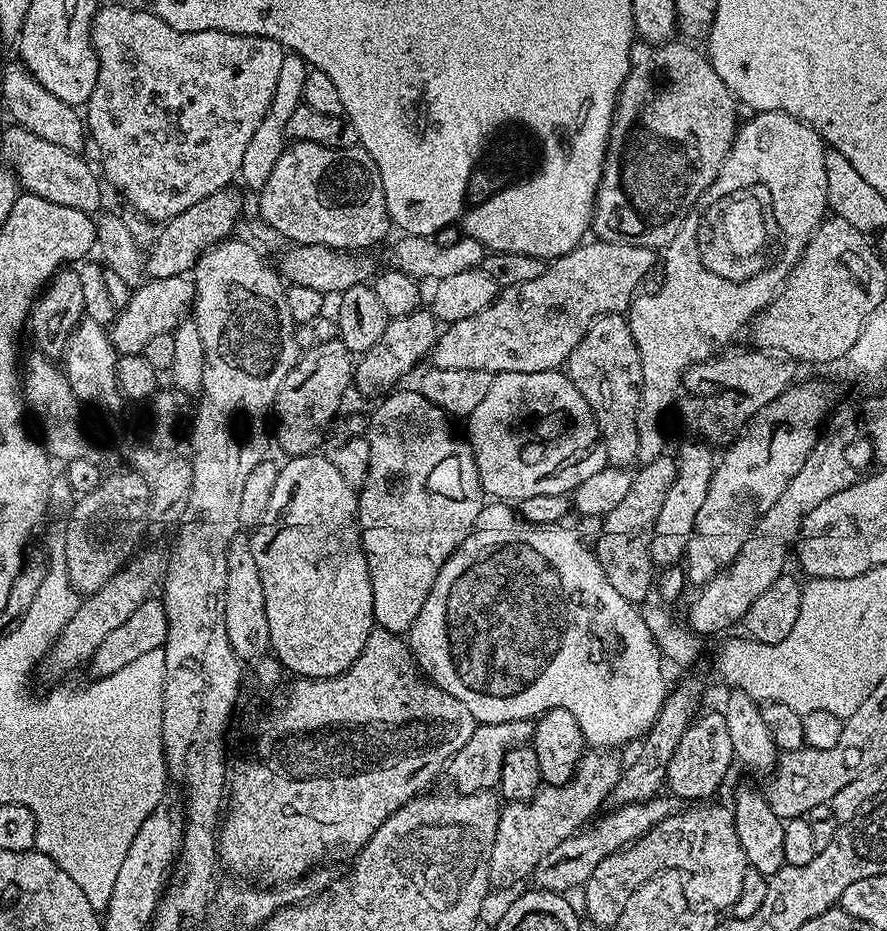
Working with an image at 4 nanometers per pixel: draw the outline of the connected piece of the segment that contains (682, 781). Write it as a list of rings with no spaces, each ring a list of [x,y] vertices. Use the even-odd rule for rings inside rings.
[[[723,711],[697,715],[686,734],[682,734],[682,742],[678,742],[678,750],[674,750],[674,758],[670,758],[667,791],[677,801],[684,800],[680,802],[707,801],[715,797],[712,795],[723,786],[735,760],[734,745],[730,743]]]

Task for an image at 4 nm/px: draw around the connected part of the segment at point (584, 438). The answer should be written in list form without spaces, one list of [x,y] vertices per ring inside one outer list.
[[[563,371],[502,372],[493,375],[486,398],[466,418],[468,436],[466,443],[476,460],[480,487],[489,497],[500,502],[519,502],[534,498],[534,494],[563,496],[575,492],[590,474],[598,474],[606,467],[606,460],[592,456],[588,447],[598,440],[598,428],[592,411],[578,394],[574,382]]]

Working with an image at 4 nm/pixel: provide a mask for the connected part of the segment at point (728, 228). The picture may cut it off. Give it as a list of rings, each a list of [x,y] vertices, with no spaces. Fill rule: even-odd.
[[[758,112],[748,120],[739,125],[736,129],[736,137],[732,143],[732,148],[728,152],[728,157],[724,160],[724,165],[720,168],[720,173],[714,178],[714,182],[704,191],[704,195],[688,212],[688,217],[682,222],[678,234],[668,243],[668,247],[662,252],[662,268],[664,264],[664,281],[660,284],[657,292],[652,292],[649,296],[637,294],[632,299],[632,304],[626,313],[626,319],[630,326],[630,334],[634,334],[634,342],[638,346],[638,354],[642,362],[642,384],[640,386],[640,402],[638,408],[639,419],[643,422],[637,423],[636,435],[638,437],[638,460],[640,464],[648,464],[651,460],[656,460],[665,451],[664,436],[660,433],[660,428],[652,424],[664,411],[675,405],[676,397],[680,395],[680,382],[684,378],[687,368],[693,368],[696,364],[701,364],[704,360],[713,359],[714,353],[723,344],[728,344],[732,336],[736,336],[740,331],[747,329],[756,315],[766,307],[777,292],[783,289],[792,268],[798,262],[804,247],[810,242],[810,238],[816,233],[829,211],[828,195],[826,194],[826,145],[824,140],[808,124],[803,124],[801,120],[794,120],[784,112]]]

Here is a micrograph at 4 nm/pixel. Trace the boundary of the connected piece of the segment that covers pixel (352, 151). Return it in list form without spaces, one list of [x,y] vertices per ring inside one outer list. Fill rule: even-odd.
[[[293,140],[285,147],[274,170],[259,189],[260,216],[267,227],[276,231],[277,237],[292,240],[293,245],[321,244],[327,248],[345,250],[372,250],[379,240],[388,236],[390,221],[386,210],[386,194],[374,158],[365,148],[327,148],[314,143]]]

